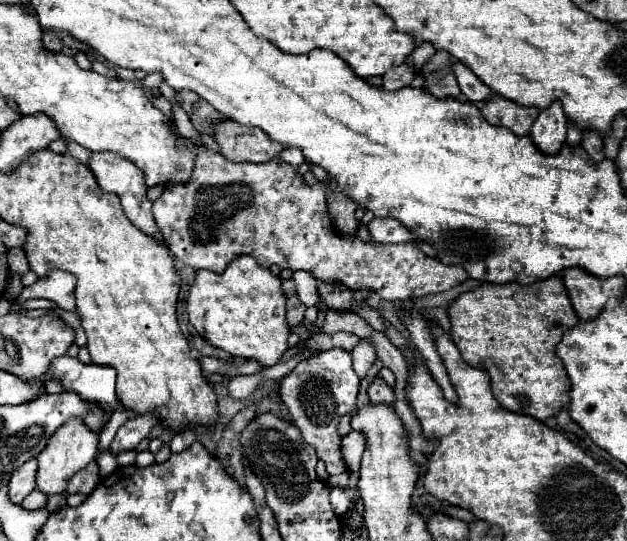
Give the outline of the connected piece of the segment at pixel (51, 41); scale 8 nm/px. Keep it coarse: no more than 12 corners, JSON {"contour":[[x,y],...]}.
{"contour":[[44,31],[44,47],[60,51],[62,39],[54,31]]}

